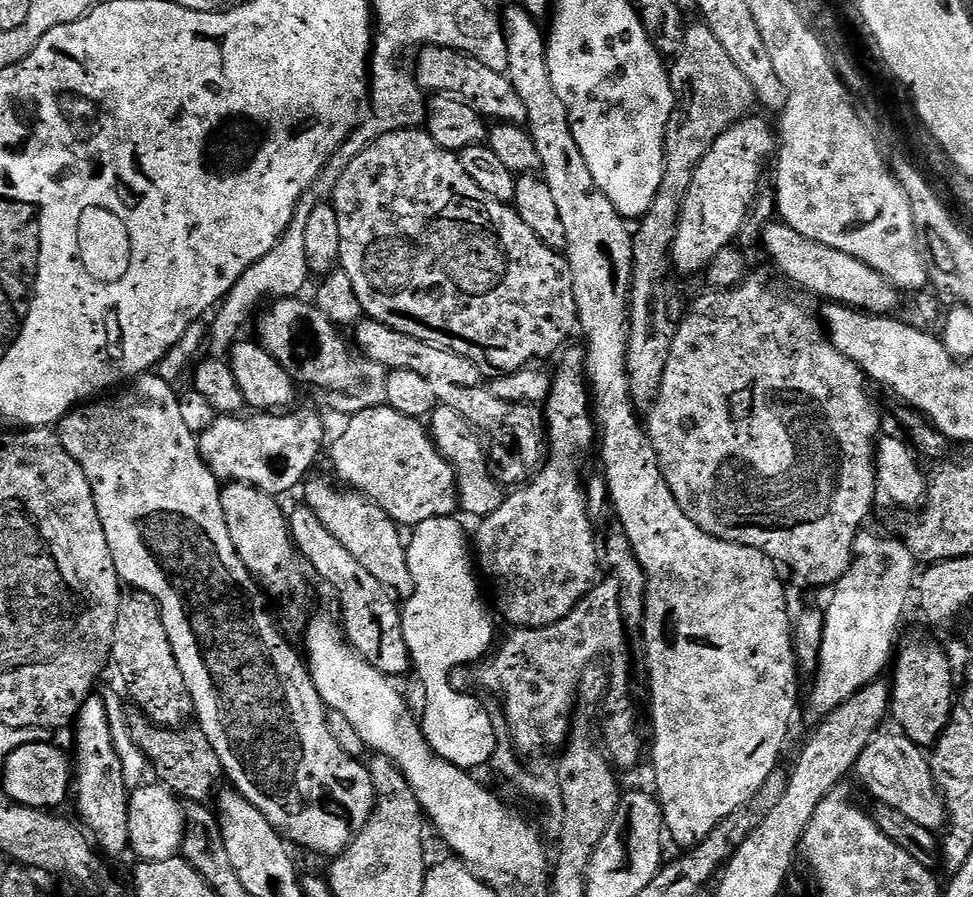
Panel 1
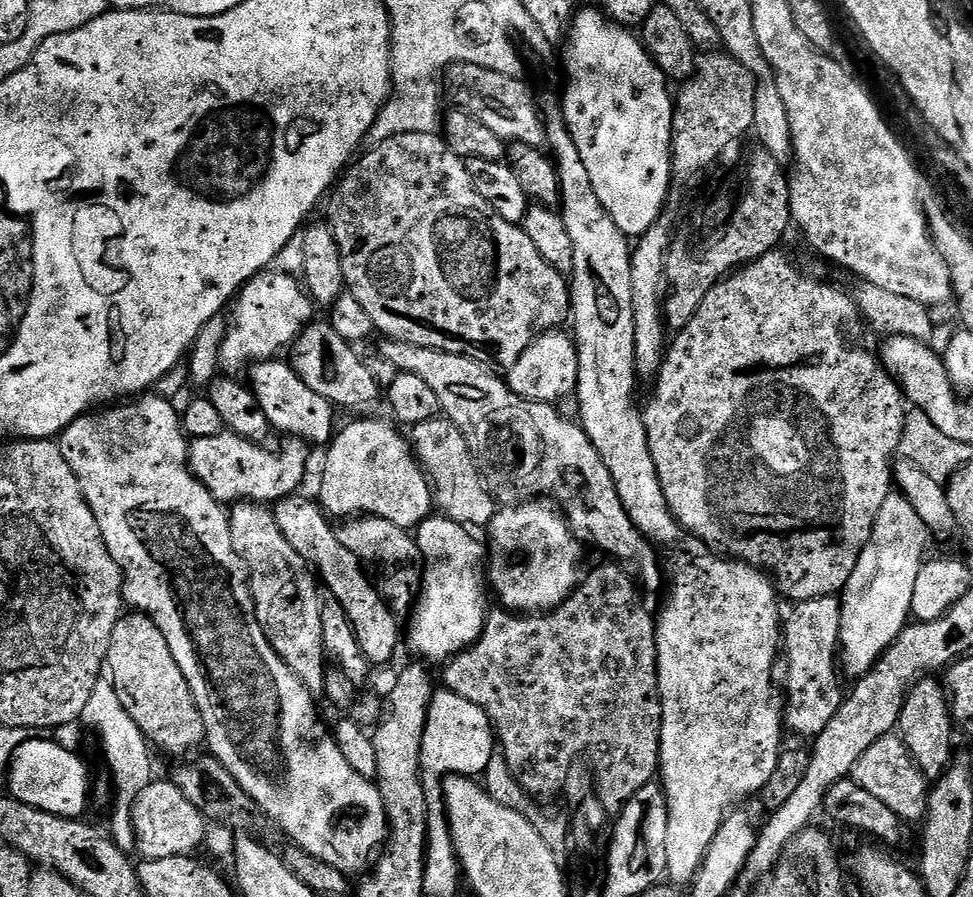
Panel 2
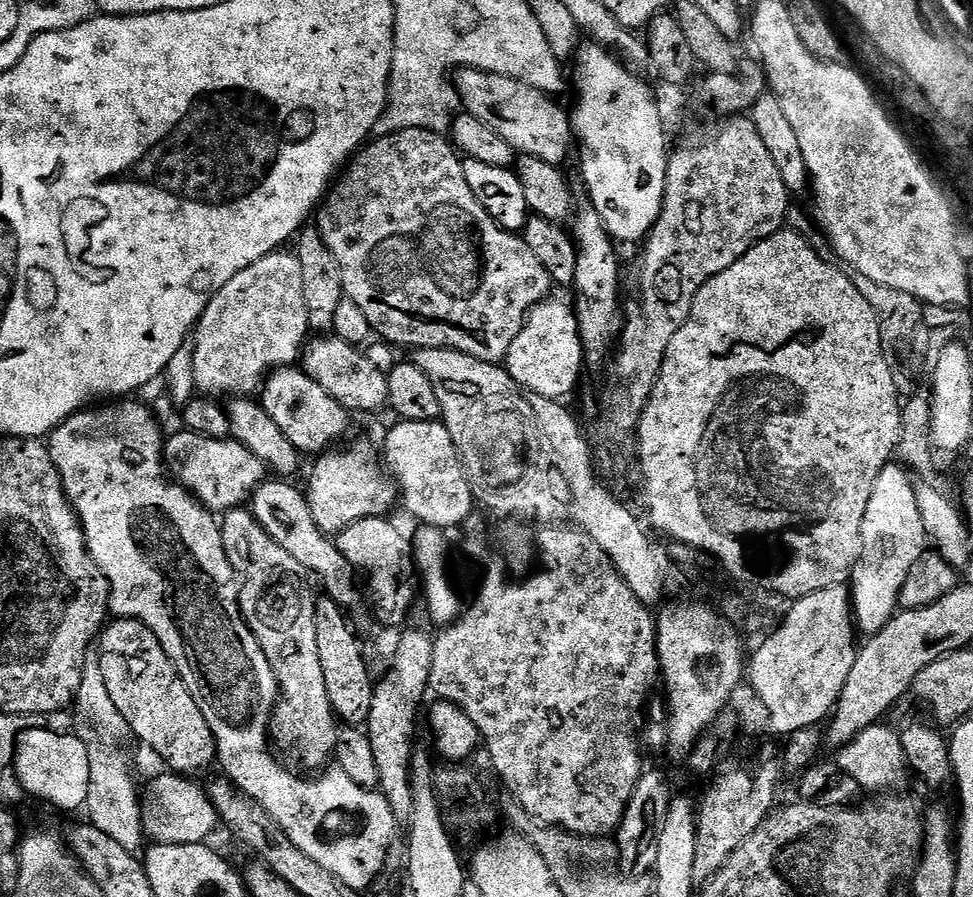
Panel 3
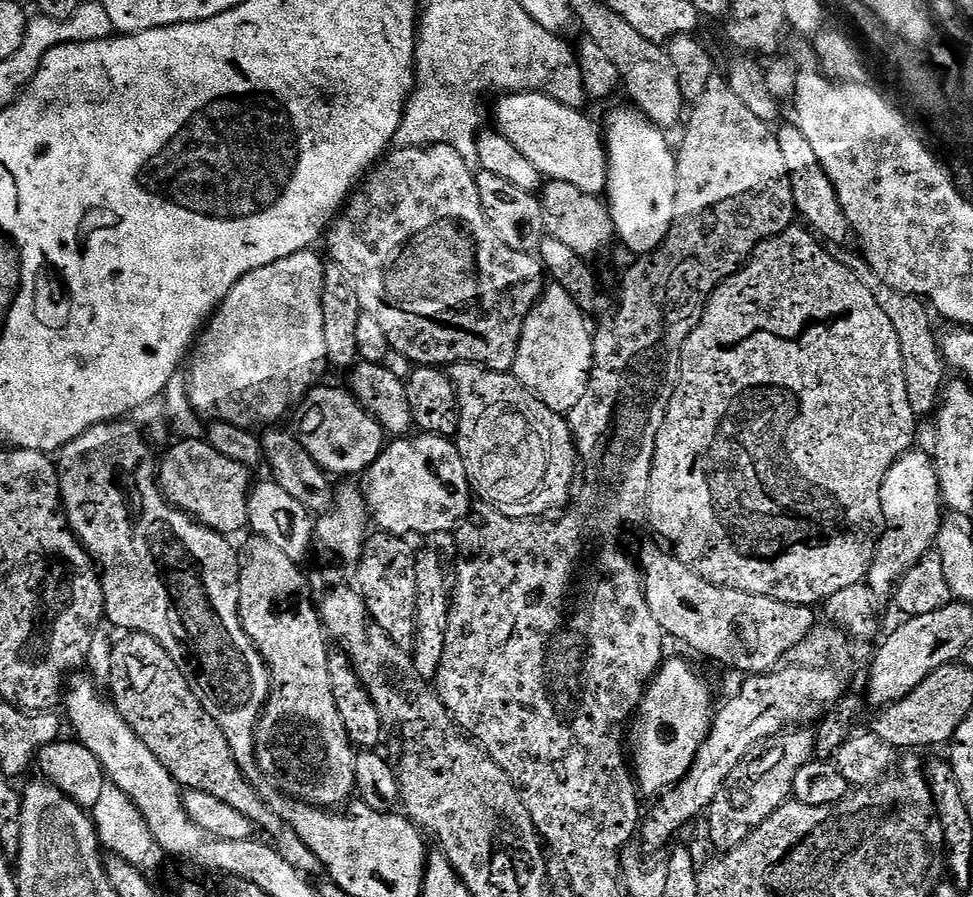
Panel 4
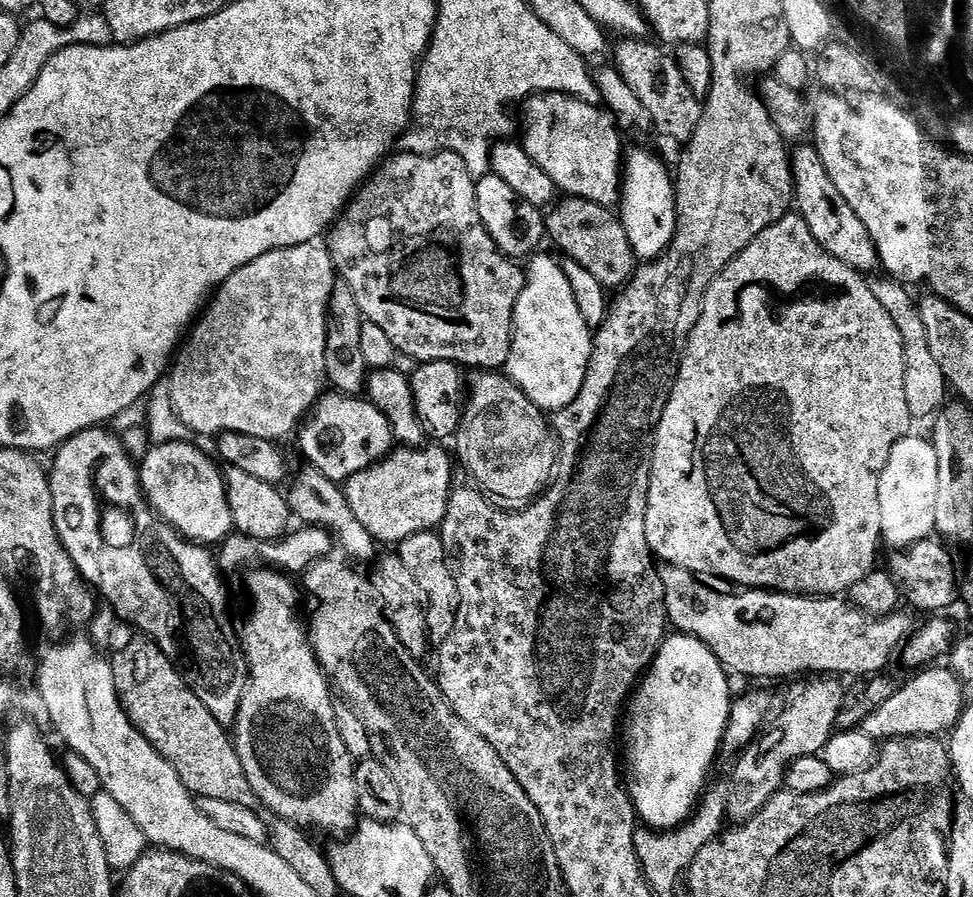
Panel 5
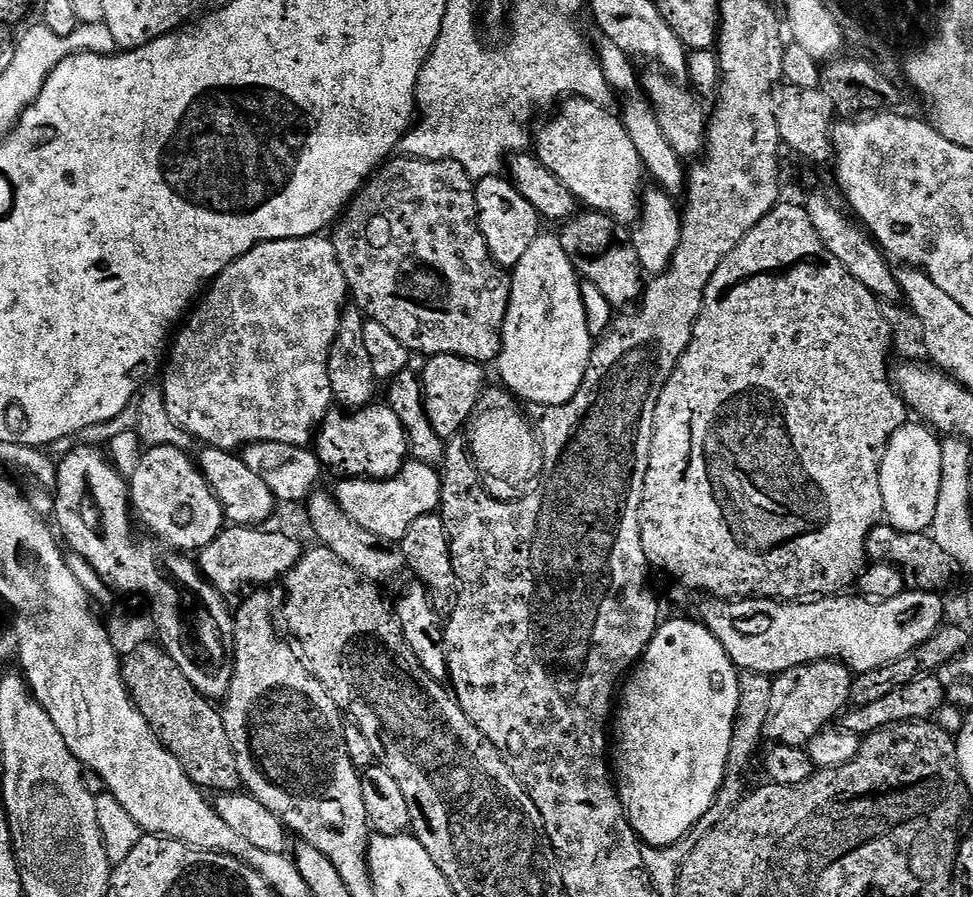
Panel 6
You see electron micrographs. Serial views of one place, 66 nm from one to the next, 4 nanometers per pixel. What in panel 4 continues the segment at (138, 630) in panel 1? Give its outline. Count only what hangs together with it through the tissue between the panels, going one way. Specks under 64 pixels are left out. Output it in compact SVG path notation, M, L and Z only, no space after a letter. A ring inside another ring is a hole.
M130 632L121 637L113 646L112 657L108 660L108 684L112 687L110 702L128 723L130 730L134 730L136 737L150 746L150 754L166 766L181 789L211 794L213 798L218 798L218 802L234 806L238 814L246 814L252 825L264 830L263 835L276 852L282 854L290 866L294 866L294 870L309 878L315 877L315 872L321 871L319 858L270 807L261 789L256 789L257 785L244 777L244 771L230 750L226 734L222 734L218 722L206 714L202 702L198 702L175 660L166 654L166 650L162 650L159 642L146 634Z

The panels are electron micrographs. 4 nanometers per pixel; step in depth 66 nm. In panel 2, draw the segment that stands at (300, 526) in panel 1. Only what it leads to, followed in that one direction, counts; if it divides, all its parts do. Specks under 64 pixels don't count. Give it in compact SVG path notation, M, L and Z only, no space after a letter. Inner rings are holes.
M297 494L279 501L274 511L278 530L286 534L286 542L290 542L290 546L294 546L298 554L302 554L308 567L318 573L323 587L330 588L329 593L344 606L359 648L368 662L376 666L390 661L400 640L400 628L397 622L399 619L379 592L379 587L368 580L369 573L364 569L363 563L342 546L342 542L339 542L336 528L328 525L330 520L324 509L315 499L307 500L304 494Z

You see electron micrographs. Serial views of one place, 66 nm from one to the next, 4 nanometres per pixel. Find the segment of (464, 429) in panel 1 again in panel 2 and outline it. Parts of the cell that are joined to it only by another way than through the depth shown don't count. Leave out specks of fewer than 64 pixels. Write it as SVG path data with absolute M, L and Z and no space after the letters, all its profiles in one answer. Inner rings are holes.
M447 418L427 420L421 424L413 424L410 428L412 451L420 462L420 467L428 474L434 489L434 504L444 516L458 524L487 526L498 511L498 505L492 493L484 487L484 482L472 459L470 446L466 446L466 438L458 426Z

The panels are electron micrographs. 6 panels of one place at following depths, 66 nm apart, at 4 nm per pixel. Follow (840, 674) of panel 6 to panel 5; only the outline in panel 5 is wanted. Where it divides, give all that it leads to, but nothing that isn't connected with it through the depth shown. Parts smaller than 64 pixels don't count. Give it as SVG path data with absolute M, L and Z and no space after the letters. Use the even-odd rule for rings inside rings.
M816 674L791 684L794 685L784 698L786 704L772 730L773 734L768 735L758 748L752 744L747 746L735 759L727 813L733 821L743 822L760 810L774 793L781 791L788 766L801 757L823 753L835 733L844 697L843 681L834 676Z

